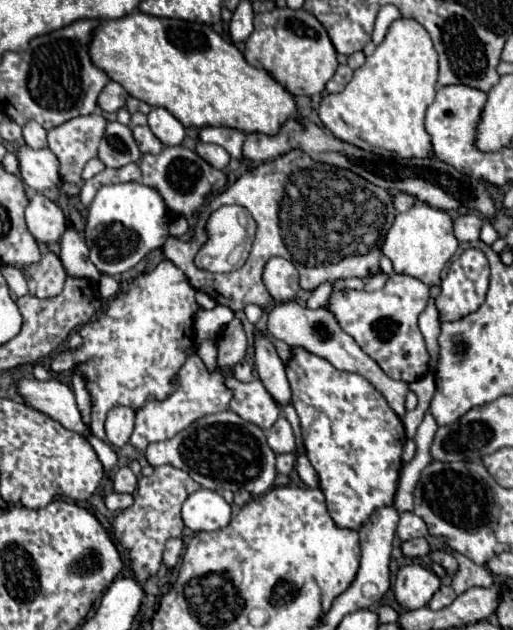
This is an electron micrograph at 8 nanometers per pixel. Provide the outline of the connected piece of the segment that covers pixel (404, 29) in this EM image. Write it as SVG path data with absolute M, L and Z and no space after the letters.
M397 19L389 27L381 45L375 53L367 57L365 65L359 67L341 93L325 93L319 107L319 117L323 125L341 141L347 141L359 149L367 149L382 157L403 158L429 157L431 137L425 129L425 109L435 99L437 85L437 51L431 43L429 33L415 19Z

